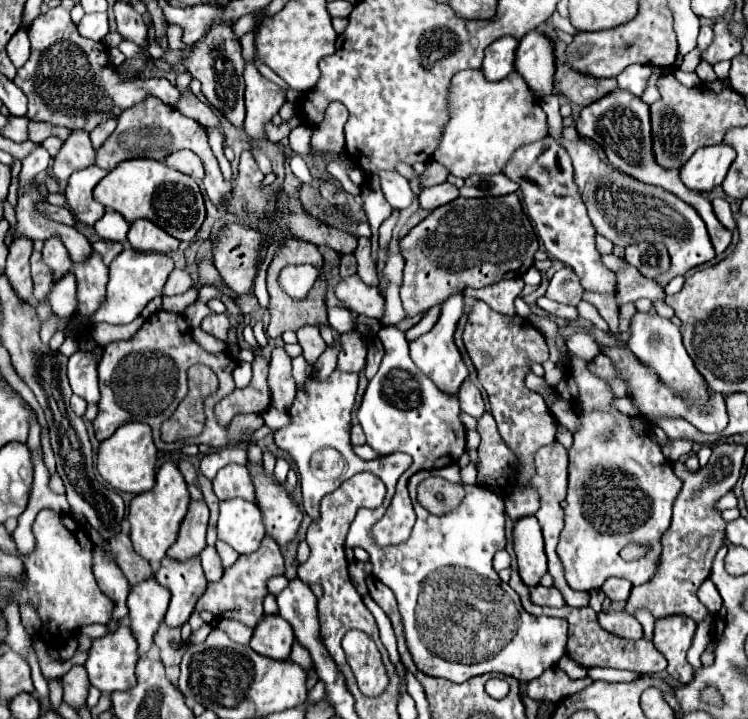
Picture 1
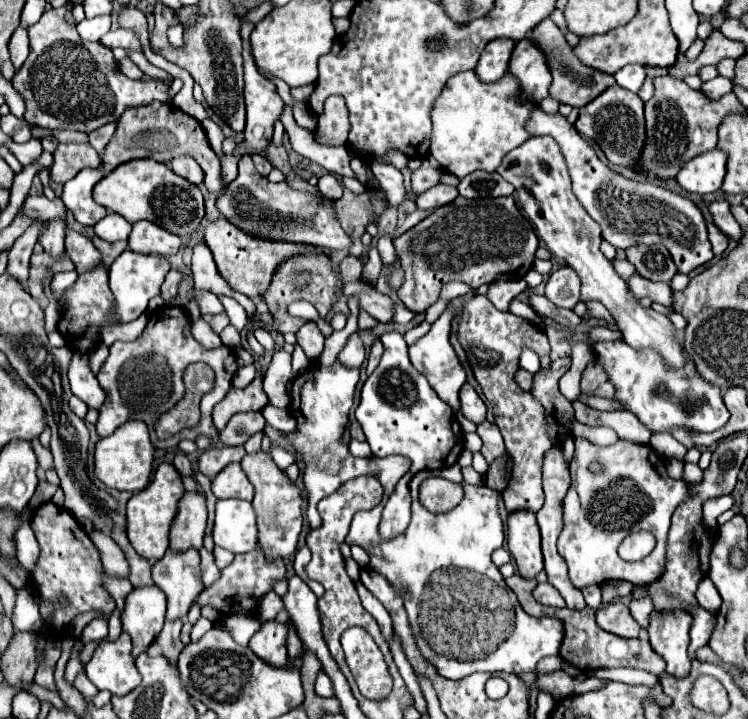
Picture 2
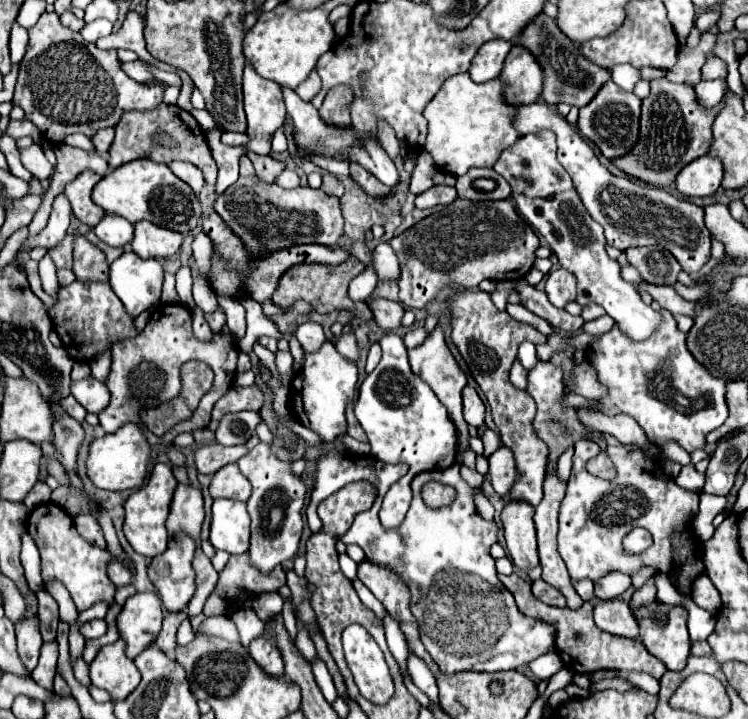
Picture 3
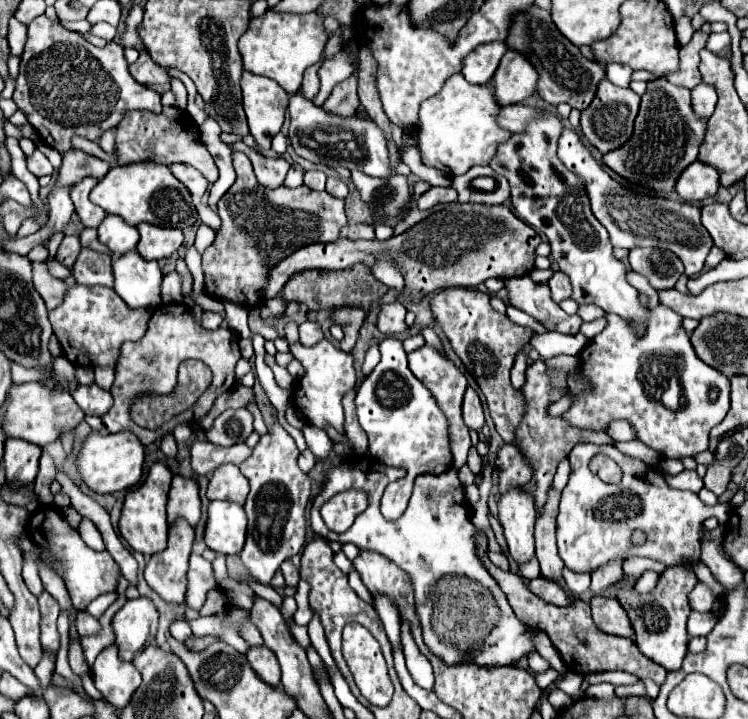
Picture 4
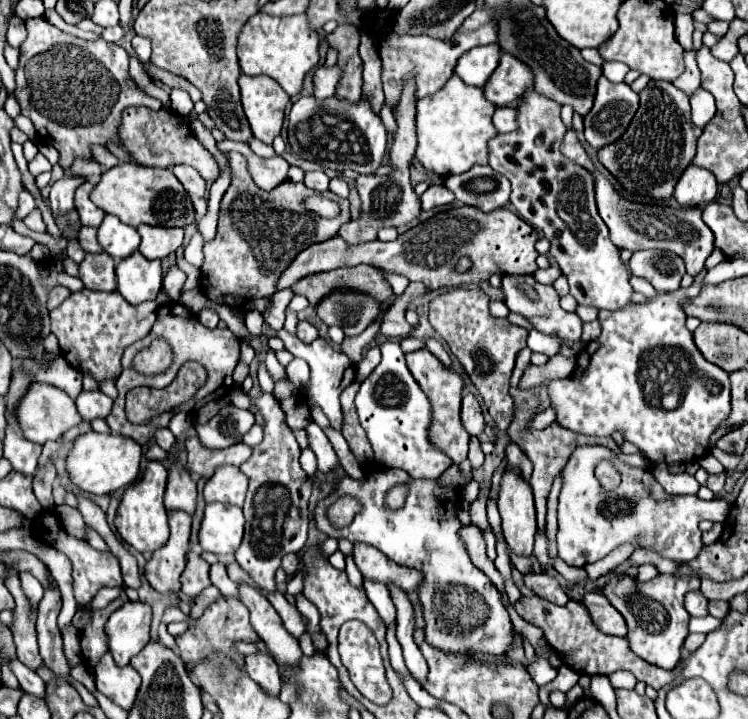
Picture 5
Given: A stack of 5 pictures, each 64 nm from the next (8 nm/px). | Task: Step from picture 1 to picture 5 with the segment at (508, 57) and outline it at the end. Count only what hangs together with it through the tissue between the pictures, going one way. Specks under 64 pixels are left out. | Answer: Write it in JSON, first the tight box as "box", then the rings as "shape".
{"box":[456,44,502,86],"shape":[[[488,44],[488,46],[476,46],[468,50],[464,56],[460,56],[456,74],[472,86],[484,86],[492,72],[498,66],[498,60],[502,56],[502,48],[498,44]]]}

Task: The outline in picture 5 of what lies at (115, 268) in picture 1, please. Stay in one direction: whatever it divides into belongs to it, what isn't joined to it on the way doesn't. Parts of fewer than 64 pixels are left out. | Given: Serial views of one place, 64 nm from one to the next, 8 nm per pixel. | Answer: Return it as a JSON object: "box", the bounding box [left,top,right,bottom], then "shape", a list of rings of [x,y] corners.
{"box":[116,252,162,304],"shape":[[[140,252],[120,260],[116,264],[118,292],[130,304],[142,304],[146,300],[156,300],[162,288],[162,268],[160,260],[146,260]]]}

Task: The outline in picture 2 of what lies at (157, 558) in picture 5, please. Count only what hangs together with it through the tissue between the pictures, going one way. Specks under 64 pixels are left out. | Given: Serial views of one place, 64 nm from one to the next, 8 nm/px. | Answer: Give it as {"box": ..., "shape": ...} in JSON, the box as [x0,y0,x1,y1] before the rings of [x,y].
{"box":[152,550,204,622],"shape":[[[168,550],[164,558],[152,566],[152,580],[158,588],[166,592],[168,598],[166,620],[174,622],[184,618],[190,606],[204,590],[204,584],[200,580],[198,550],[188,550],[182,554]]]}

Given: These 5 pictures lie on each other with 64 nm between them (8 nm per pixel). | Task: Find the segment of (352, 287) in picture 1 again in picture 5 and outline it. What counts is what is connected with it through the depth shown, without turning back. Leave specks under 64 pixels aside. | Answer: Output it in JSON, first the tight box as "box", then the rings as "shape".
{"box":[380,292,412,338],"shape":[[[406,292],[404,296],[398,296],[396,302],[382,316],[380,332],[386,338],[400,338],[400,336],[408,336],[412,332],[412,326],[404,320],[404,312],[406,312],[408,302],[410,302],[410,294]]]}

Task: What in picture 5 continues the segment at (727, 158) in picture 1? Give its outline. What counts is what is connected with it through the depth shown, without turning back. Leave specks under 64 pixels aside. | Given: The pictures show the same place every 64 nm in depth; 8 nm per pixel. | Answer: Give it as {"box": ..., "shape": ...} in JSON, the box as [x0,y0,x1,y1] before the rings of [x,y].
{"box":[674,164,718,206],"shape":[[[690,164],[684,170],[684,176],[680,176],[674,198],[680,206],[702,206],[702,202],[712,202],[718,196],[718,182],[716,176],[706,170]]]}

